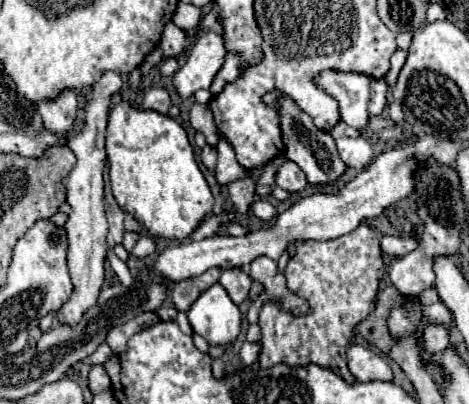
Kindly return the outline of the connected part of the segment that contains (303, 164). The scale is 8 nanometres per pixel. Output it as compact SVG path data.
M268 91L264 93L264 103L270 107L276 107L278 115L280 115L280 129L282 129L282 141L284 141L284 155L288 159L292 159L294 163L298 163L298 167L306 173L308 181L312 185L318 183L332 183L334 179L338 179L346 165L342 163L342 159L338 157L334 139L328 131L320 131L312 119L286 95L282 95L280 91Z

